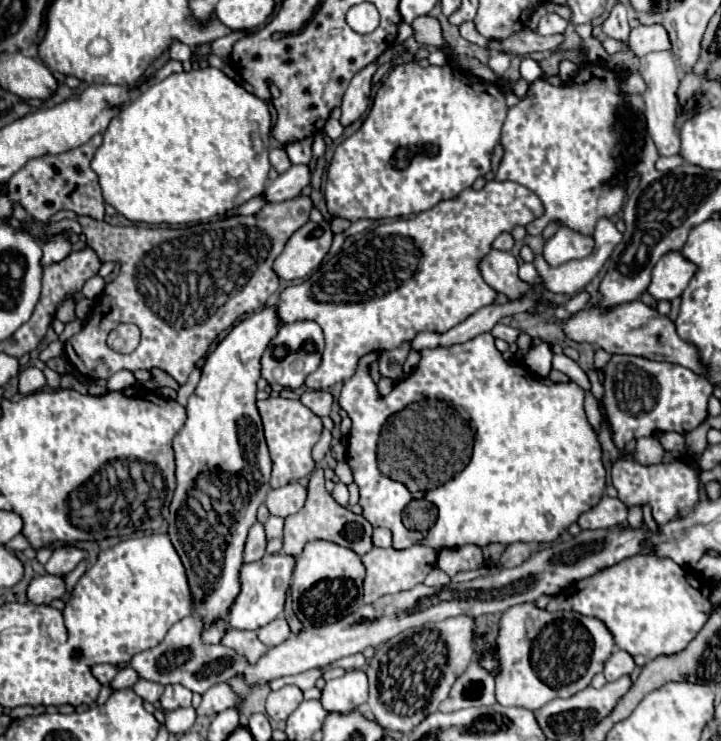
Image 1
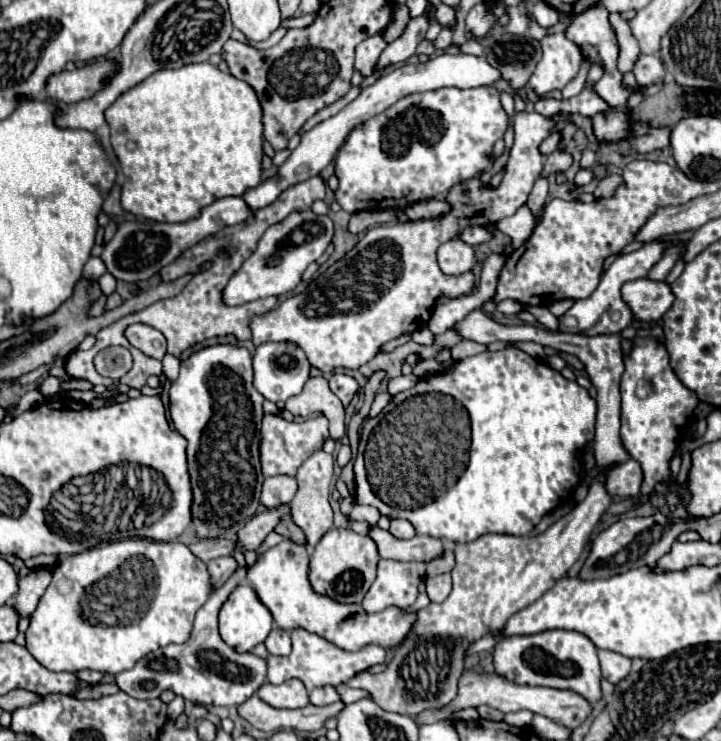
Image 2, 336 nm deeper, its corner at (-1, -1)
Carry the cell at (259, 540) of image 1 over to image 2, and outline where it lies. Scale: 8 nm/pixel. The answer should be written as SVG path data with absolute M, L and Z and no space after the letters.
M232 556L210 560L206 566L208 566L208 572L210 572L212 590L218 590L236 572L236 562L234 562Z

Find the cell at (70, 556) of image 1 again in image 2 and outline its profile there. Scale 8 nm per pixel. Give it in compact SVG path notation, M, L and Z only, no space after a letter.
M38 568L38 570L32 570L28 576L18 580L14 610L20 618L32 614L32 610L38 606L38 600L44 594L44 590L48 588L50 578L52 578L52 572L48 568Z

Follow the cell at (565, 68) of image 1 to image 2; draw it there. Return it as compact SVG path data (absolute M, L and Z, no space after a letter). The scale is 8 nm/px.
M610 14L610 22L612 28L618 36L618 46L620 46L620 56L618 56L618 70L622 74L630 72L640 56L640 44L634 38L634 34L630 32L630 26L626 20L622 20L618 14Z

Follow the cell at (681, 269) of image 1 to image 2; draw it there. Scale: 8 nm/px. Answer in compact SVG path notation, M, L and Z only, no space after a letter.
M648 278L632 280L622 286L622 300L632 310L636 320L656 322L672 306L674 294L666 282L652 282Z

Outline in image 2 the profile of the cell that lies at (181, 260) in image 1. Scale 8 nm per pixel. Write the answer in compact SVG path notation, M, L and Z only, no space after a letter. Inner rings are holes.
M314 176L310 178L308 182L302 182L300 186L294 186L292 190L286 190L284 194L280 194L280 198L268 206L268 210L256 210L256 214L250 214L246 218L246 222L240 222L240 224L234 224L234 226L228 226L220 232L216 232L214 236L208 236L204 242L198 242L196 246L192 246L190 250L186 250L176 262L172 262L172 266L166 266L160 276L164 282L168 280L176 280L178 276L184 276L188 272L194 272L194 278L188 282L188 286L174 298L168 298L168 300L160 300L140 312L134 312L134 314L128 314L124 316L122 320L110 324L108 328L100 330L96 334L96 344L88 350L88 352L82 352L82 350L74 350L68 358L66 358L66 372L72 376L72 378L80 378L80 380L88 380L92 384L106 384L106 386L112 386L114 382L110 378L104 378L100 376L96 370L94 370L94 356L102 350L102 348L108 348L108 346L126 346L130 352L132 352L132 358L134 358L134 366L128 374L122 376L120 384L126 384L130 388L142 388L148 380L148 376L156 374L160 376L162 374L162 362L160 360L154 360L154 358L148 358L146 354L142 354L140 350L136 350L134 346L130 346L130 342L126 340L124 336L124 330L134 324L134 322L142 322L142 324L148 324L148 326L154 326L156 330L160 330L166 340L168 340L168 352L174 354L174 356L180 356L186 348L190 348L192 344L196 342L202 342L206 338L212 338L212 336L226 336L226 334L234 334L238 338L238 342L246 342L250 340L250 330L248 330L248 318L252 318L252 314L262 314L262 312L268 312L272 308L276 308L278 304L278 298L276 296L268 296L268 298L260 298L260 300L254 300L254 302L248 302L248 304L242 304L242 306L224 306L224 302L220 302L220 294L228 282L228 278L242 266L242 262L252 254L252 250L256 250L258 246L258 240L260 236L264 234L264 230L270 226L270 224L276 224L280 220L284 220L292 210L304 210L304 208L310 208L314 200L318 198L324 198L326 194L326 184L322 180L322 176ZM206 260L212 260L212 266L204 272L198 272L200 264L206 262Z

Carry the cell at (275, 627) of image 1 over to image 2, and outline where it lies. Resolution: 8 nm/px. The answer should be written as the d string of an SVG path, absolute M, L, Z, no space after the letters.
M272 628L272 632L268 634L264 644L268 648L268 654L272 654L272 656L288 656L290 650L292 650L290 632L288 630L280 630L280 628Z

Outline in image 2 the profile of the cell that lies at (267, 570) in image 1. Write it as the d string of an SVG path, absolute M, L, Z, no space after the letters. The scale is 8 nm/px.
M248 584L236 586L220 610L220 636L236 652L250 652L256 644L264 642L272 626L272 614L268 614L268 608L256 598L256 594L252 594Z

